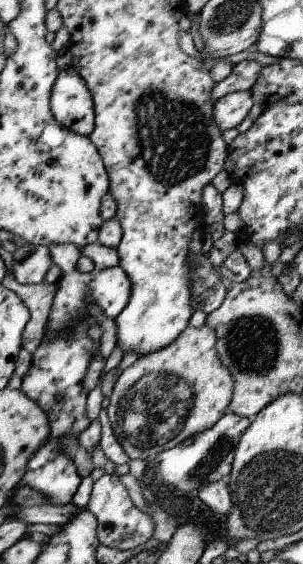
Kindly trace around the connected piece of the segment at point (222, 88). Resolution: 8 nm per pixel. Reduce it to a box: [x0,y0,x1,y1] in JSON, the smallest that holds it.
[210,60,261,103]

